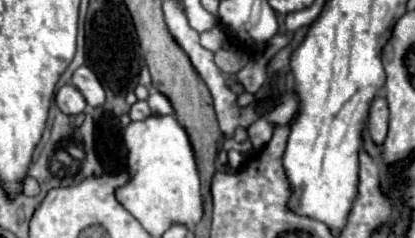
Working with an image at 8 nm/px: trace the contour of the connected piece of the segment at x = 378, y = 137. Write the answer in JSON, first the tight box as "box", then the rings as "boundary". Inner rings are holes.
{"box":[369,94,389,146],"boundary":[[[381,94],[373,100],[369,112],[369,134],[377,146],[381,146],[387,136],[387,124],[389,124],[389,110],[387,110],[387,100]]]}

